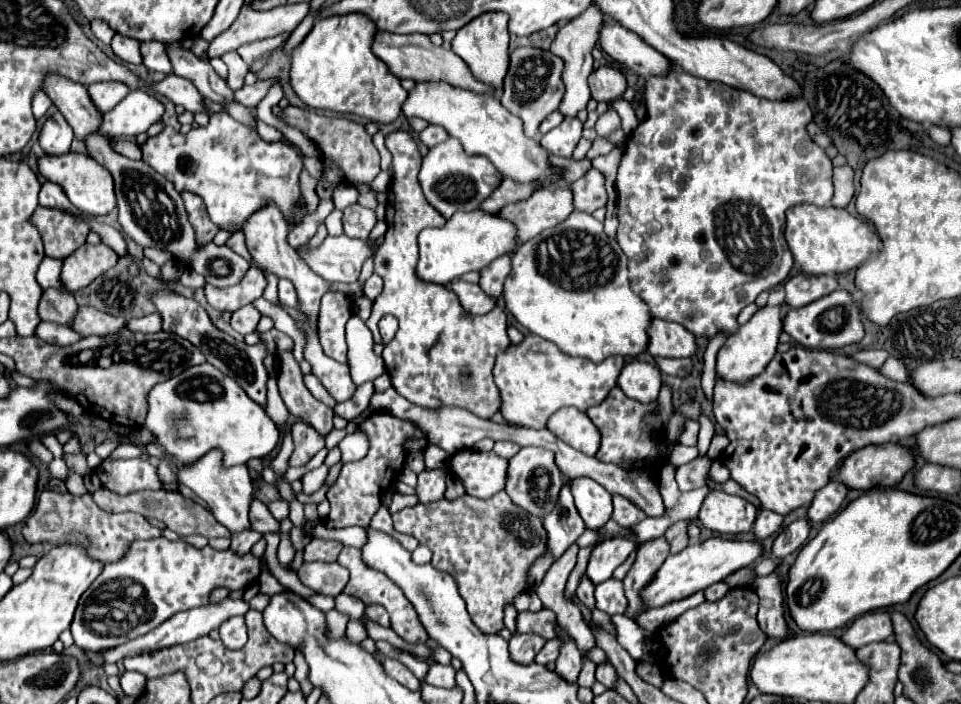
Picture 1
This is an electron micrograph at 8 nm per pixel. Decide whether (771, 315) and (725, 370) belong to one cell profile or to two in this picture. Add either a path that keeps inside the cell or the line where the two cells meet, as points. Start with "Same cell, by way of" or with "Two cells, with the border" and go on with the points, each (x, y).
Same cell, by way of (764, 345), (725, 365)

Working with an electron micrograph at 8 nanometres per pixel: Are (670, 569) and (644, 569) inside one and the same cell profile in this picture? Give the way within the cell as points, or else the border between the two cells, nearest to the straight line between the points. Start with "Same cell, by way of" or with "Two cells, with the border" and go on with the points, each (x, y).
Two cells, with the border (644, 609), (643, 603), (640, 601), (640, 589), (643, 589), (643, 586), (652, 580), (660, 565), (670, 555)

